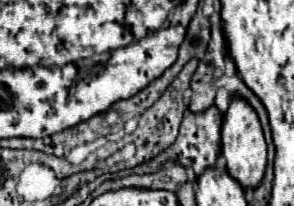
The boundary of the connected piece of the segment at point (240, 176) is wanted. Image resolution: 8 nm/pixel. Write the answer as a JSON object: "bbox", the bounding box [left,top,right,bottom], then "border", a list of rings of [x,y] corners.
{"bbox":[222,98,266,190],"border":[[[232,98],[228,112],[224,114],[222,122],[222,156],[226,158],[226,168],[238,184],[242,184],[244,190],[258,188],[264,170],[266,170],[266,142],[262,134],[262,126],[258,122],[256,112],[250,108],[250,104],[242,98]]]}

